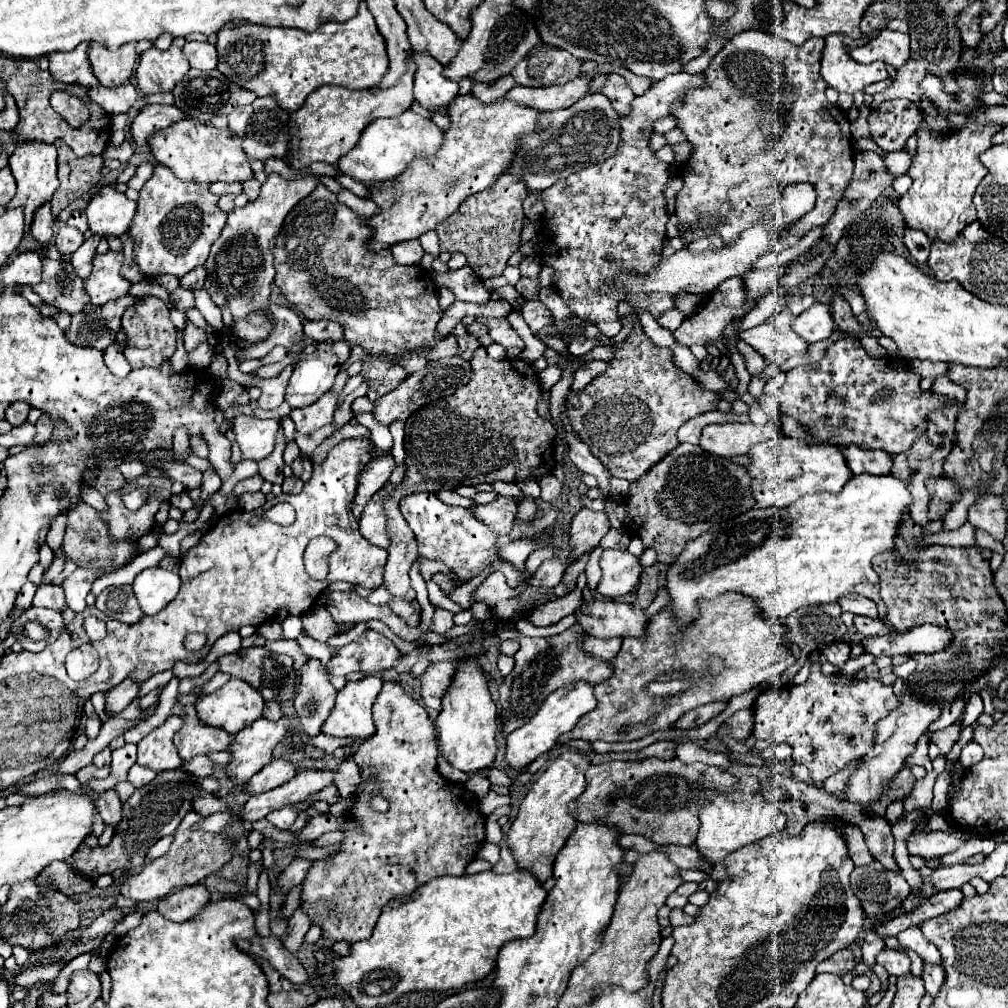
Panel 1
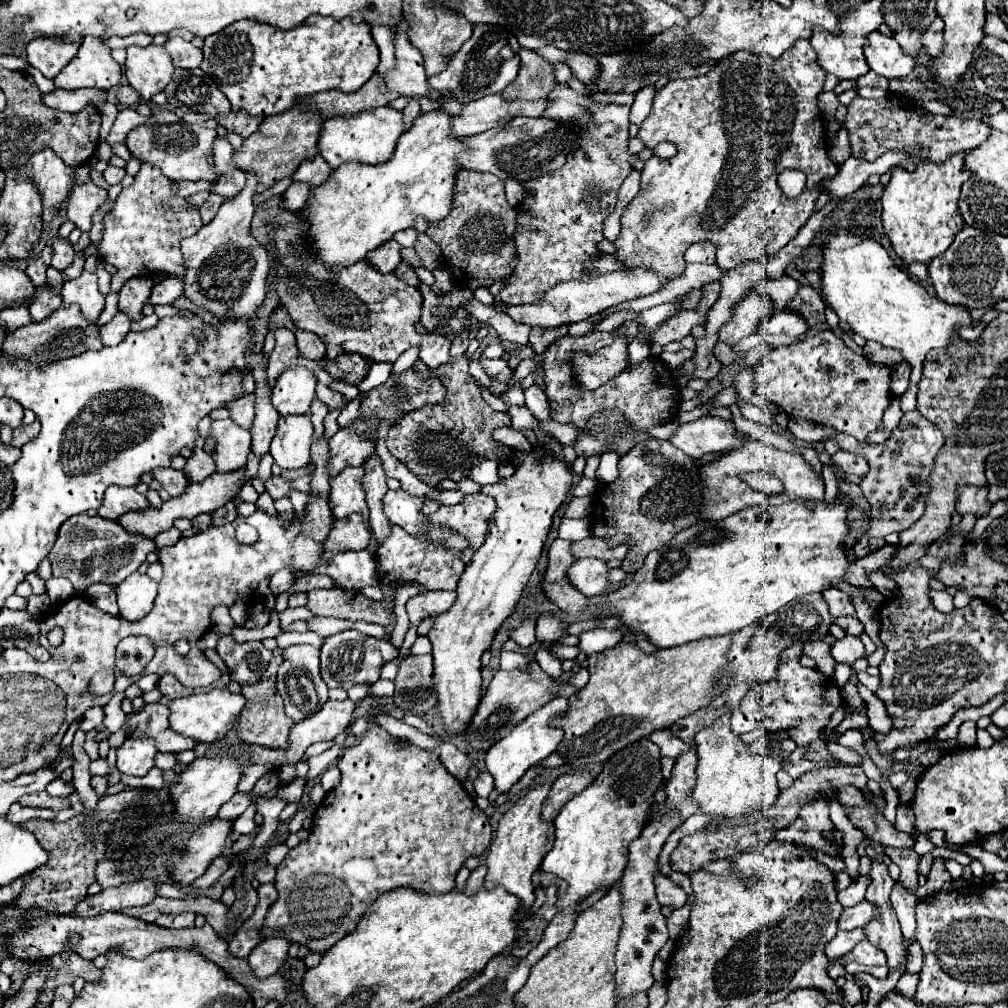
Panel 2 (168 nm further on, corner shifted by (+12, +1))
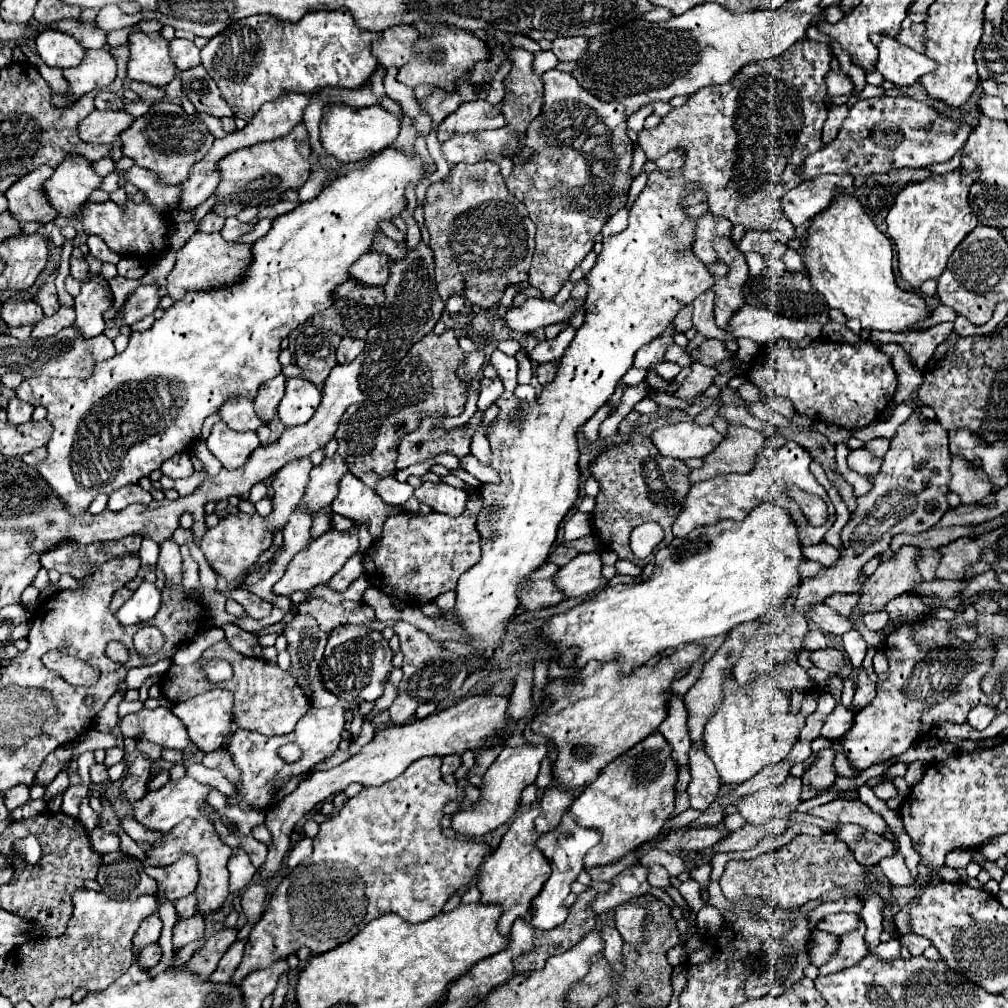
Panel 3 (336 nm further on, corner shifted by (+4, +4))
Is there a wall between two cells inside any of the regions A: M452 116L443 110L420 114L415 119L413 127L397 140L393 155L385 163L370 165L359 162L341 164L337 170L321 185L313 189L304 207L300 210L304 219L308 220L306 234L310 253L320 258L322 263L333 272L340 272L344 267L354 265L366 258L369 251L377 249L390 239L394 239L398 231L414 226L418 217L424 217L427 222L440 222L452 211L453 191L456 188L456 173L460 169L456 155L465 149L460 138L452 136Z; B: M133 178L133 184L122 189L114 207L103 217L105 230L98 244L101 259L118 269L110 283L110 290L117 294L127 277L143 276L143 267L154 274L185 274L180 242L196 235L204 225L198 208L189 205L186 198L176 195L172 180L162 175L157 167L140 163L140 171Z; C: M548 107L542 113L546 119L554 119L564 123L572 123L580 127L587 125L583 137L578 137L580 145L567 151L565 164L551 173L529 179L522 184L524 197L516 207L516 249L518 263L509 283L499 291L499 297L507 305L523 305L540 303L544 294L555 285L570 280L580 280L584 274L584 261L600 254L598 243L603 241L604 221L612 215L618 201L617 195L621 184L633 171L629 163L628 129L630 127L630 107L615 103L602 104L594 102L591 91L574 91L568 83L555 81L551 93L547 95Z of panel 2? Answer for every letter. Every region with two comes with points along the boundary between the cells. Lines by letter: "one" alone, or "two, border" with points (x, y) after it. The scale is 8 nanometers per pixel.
A: one
B: one
C: one

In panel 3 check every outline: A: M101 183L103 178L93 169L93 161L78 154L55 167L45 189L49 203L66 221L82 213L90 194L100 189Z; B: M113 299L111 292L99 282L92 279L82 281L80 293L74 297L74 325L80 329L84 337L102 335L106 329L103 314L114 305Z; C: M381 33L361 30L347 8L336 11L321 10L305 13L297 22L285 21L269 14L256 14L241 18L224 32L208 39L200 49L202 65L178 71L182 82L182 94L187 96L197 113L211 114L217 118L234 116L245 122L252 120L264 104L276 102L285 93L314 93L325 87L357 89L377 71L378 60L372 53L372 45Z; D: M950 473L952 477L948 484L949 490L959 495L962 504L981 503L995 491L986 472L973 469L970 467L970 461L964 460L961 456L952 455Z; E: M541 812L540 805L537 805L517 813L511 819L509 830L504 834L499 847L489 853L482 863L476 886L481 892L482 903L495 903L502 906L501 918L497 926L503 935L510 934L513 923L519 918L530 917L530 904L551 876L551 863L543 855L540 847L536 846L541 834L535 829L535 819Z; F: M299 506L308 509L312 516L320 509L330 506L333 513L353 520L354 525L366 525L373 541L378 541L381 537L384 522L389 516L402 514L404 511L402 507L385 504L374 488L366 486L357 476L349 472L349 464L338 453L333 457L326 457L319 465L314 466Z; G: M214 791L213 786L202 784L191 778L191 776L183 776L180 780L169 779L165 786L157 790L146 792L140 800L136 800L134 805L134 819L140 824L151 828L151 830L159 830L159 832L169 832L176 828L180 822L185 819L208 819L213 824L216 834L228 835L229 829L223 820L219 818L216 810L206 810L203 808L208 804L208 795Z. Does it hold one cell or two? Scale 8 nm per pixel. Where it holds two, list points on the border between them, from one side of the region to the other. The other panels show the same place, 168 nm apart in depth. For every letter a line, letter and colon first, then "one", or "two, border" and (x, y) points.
A: one
B: one
C: two, border (202, 65), (216, 84), (234, 115)
D: one
E: one
F: two, border (348, 472), (342, 476), (338, 484), (338, 492), (330, 505)
G: one

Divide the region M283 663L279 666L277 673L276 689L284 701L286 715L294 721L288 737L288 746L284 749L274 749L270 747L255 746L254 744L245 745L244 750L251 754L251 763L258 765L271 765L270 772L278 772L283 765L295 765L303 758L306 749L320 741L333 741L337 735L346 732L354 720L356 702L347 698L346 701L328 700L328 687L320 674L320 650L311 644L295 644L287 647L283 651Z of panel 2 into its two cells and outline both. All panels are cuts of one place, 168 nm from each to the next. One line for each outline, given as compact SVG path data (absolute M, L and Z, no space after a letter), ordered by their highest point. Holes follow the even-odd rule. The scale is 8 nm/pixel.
M295 644L283 651L283 663L277 673L276 689L284 701L286 715L294 722L317 713L328 700L328 687L320 674L320 650L311 644Z
M347 698L346 701L327 700L325 705L314 715L300 722L294 722L288 737L288 746L284 749L274 749L270 747L255 746L254 744L245 745L244 750L251 754L251 763L258 765L271 765L270 772L278 772L283 765L295 765L303 758L306 749L320 741L333 741L337 735L346 732L354 720L354 711L357 703Z

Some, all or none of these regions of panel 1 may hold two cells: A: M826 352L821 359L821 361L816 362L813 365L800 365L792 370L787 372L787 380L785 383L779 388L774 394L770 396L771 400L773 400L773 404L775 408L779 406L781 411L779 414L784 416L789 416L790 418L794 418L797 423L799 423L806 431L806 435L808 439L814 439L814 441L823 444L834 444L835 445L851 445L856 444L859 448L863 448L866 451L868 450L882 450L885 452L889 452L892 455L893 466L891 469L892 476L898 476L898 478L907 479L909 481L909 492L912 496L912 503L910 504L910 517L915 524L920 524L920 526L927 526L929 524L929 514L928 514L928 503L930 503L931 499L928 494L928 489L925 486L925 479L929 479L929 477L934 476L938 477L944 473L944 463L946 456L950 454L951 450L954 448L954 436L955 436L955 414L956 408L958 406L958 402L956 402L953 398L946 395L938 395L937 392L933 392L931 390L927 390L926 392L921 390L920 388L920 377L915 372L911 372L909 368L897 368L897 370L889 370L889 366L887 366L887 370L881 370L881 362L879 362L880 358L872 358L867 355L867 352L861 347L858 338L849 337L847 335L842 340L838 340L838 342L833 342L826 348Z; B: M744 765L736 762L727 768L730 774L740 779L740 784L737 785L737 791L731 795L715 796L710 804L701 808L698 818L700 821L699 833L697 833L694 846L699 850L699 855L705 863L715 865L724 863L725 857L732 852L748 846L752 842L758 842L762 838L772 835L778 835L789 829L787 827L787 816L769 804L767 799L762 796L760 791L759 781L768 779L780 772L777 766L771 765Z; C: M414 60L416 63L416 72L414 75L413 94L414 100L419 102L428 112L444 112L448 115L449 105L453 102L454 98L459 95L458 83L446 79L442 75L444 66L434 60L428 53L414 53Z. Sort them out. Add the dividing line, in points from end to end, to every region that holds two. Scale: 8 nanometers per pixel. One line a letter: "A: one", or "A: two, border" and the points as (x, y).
A: two, border (955, 408), (941, 408), (933, 411), (927, 418), (924, 434), (904, 451), (891, 454)
B: one
C: one

